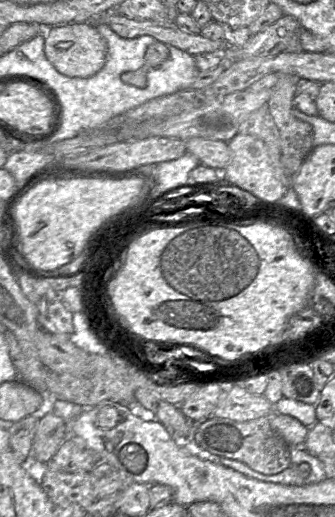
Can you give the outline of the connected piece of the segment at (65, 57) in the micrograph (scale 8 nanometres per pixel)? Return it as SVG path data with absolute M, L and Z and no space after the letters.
M92 22L70 23L45 29L44 51L47 59L61 74L87 78L98 73L107 60L107 43Z

